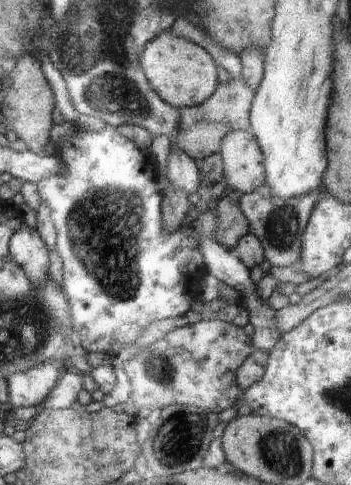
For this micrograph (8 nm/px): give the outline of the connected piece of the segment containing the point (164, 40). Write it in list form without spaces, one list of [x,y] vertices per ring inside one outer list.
[[[162,34],[150,44],[146,44],[140,58],[142,58],[141,68],[144,70],[150,87],[164,103],[178,110],[203,104],[219,88],[217,68],[212,58],[200,46],[184,38]]]

